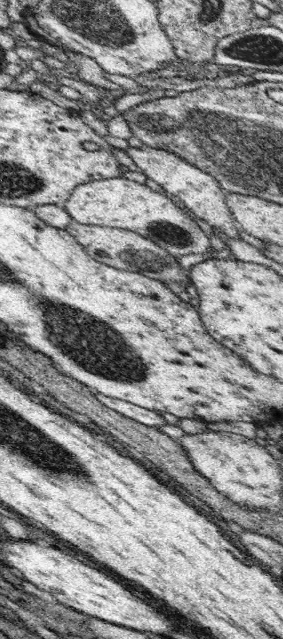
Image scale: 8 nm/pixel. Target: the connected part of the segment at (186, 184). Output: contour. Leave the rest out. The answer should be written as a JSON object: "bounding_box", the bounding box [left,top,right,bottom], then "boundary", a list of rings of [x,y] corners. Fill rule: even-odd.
{"bounding_box":[125,145,242,240],"boundary":[[[143,145],[140,148],[127,147],[125,151],[142,170],[146,178],[155,181],[166,192],[179,198],[196,217],[206,221],[210,227],[216,228],[225,236],[242,240],[239,235],[242,229],[226,203],[227,193],[220,188],[217,180],[210,173],[199,170],[197,166],[189,164],[187,160],[173,154],[173,152],[169,152],[169,150]]]}

